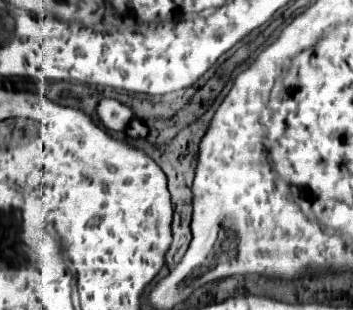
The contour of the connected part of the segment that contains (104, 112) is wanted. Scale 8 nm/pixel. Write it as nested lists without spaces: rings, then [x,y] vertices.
[[[102,99],[98,105],[98,117],[102,125],[110,131],[124,131],[134,117],[132,109],[116,99]]]

